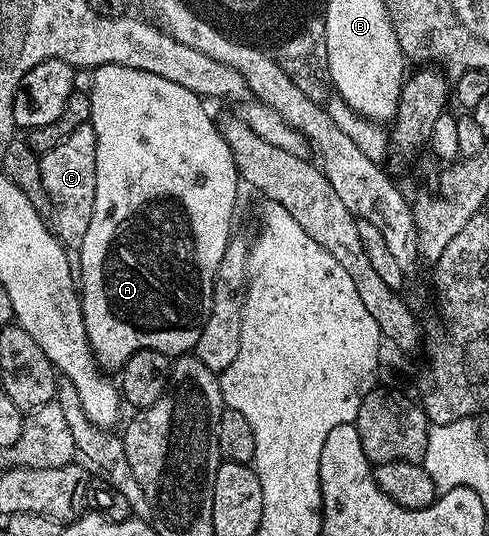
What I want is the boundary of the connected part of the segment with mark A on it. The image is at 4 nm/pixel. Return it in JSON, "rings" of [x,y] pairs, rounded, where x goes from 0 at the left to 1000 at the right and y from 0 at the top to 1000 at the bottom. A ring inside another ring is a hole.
{"rings":[[[217,119],[188,131],[192,164],[184,170],[188,218],[184,231],[196,256],[196,349],[192,351],[192,403],[184,403],[184,425],[160,463],[164,502],[160,506],[160,569],[172,591],[176,636],[188,644],[196,674],[221,694],[243,692],[254,674],[284,653],[321,653],[346,664],[376,664],[399,647],[405,627],[429,590],[438,515],[446,507],[446,491],[454,487],[454,470],[474,446],[479,424],[474,405],[483,399],[483,360],[495,349],[495,334],[483,319],[479,291],[450,250],[444,222],[425,215],[419,192],[407,175],[372,164],[372,157],[354,157],[315,142],[315,134],[290,134],[282,127],[258,127],[241,119]]]}

